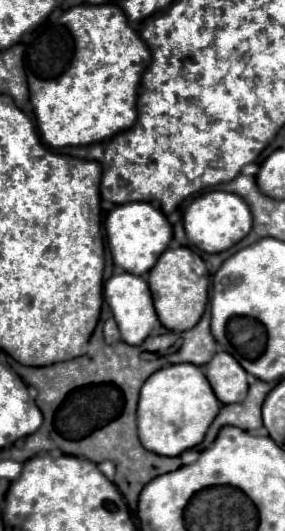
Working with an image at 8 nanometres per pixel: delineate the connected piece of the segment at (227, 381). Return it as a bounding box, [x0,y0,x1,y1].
[202,352,248,404]

